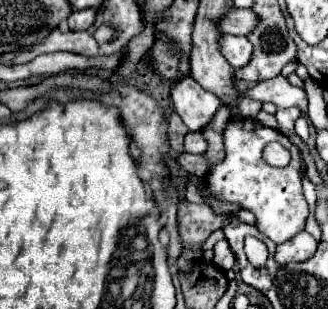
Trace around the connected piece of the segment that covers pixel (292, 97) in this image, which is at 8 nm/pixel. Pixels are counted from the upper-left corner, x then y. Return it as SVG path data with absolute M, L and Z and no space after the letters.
M277 75L275 79L269 81L261 81L251 89L247 89L245 93L239 91L239 95L257 101L271 101L277 109L299 107L301 111L307 111L307 99L303 87L293 87L283 75Z

